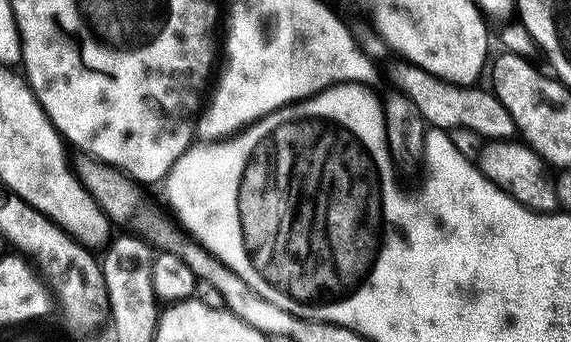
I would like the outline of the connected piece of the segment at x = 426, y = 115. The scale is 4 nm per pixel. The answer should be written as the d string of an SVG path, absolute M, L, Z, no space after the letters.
M396 61L392 67L392 79L396 82L397 89L406 98L412 99L416 106L413 107L415 114L419 115L425 124L472 131L484 141L512 139L517 134L514 121L510 113L506 113L502 101L498 101L498 97L493 95L491 90L484 88L483 91L483 86L459 87L457 83L447 83L445 79L434 77L426 73L426 69L407 61Z

